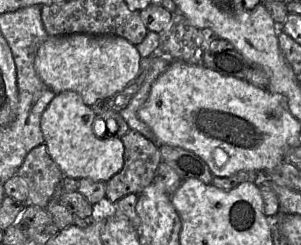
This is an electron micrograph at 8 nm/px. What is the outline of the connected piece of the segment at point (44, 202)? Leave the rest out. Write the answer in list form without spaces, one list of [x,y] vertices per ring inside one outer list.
[[[45,143],[26,155],[16,174],[27,186],[26,206],[31,204],[41,208],[46,208],[63,179],[63,173],[51,158]]]

